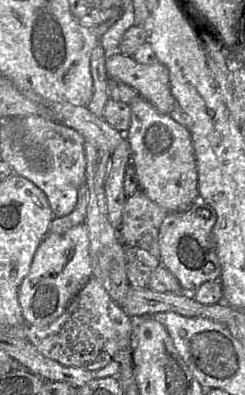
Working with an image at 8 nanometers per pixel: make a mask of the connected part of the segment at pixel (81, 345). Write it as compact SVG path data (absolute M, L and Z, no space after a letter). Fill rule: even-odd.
M94 275L55 321L46 326L32 325L28 329L29 341L42 354L64 365L88 370L107 366L120 349L130 347L132 334L132 318L110 297L102 281Z

